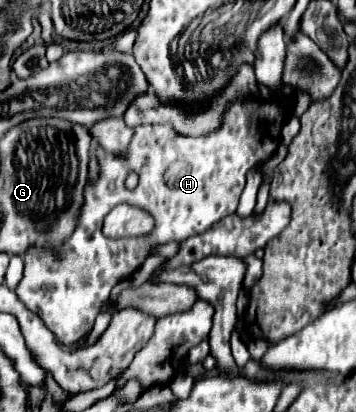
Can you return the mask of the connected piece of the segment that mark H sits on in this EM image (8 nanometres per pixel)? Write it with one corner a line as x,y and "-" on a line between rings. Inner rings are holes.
238,96
226,106
220,128
200,138
182,136
168,124
148,124
136,126
132,142
122,154
110,154
94,146
100,174
96,180
88,180
84,188
84,202
72,236
62,242
58,252
42,246
30,246
24,252
24,278
16,286
16,296
28,310
42,318
60,344
72,346
86,338
102,302
110,296
118,278
138,270
156,246
172,240
188,240
188,236
202,234
210,230
216,220
236,212
238,198
246,186
246,174
252,168
260,168
276,154
280,126
290,114
286,112
286,104
290,104
288,98
280,104
272,104
-
130,172
140,176
138,188
132,192
124,188
124,180
-
118,204
146,208
156,222
154,232
138,240
106,240
102,222

